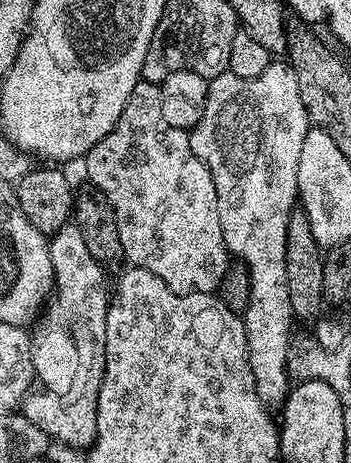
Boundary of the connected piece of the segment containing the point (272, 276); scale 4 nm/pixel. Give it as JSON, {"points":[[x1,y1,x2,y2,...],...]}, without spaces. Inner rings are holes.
{"points":[[270,61,268,68,255,79,257,82,247,82,243,76,228,72,212,78,207,92,207,108,203,108,201,123,193,127,189,143,195,156,207,164,211,180,215,180,219,224,223,228,225,248,236,261,245,265,251,276,251,296,243,315,249,363,255,376,255,392,259,392,259,400,266,407,277,408,284,403,291,389,289,337,295,325,291,292,287,292,287,224,289,215,299,202,299,152,303,152,303,140,311,123,303,96,299,96,299,80,295,80,295,72,288,61]]}

